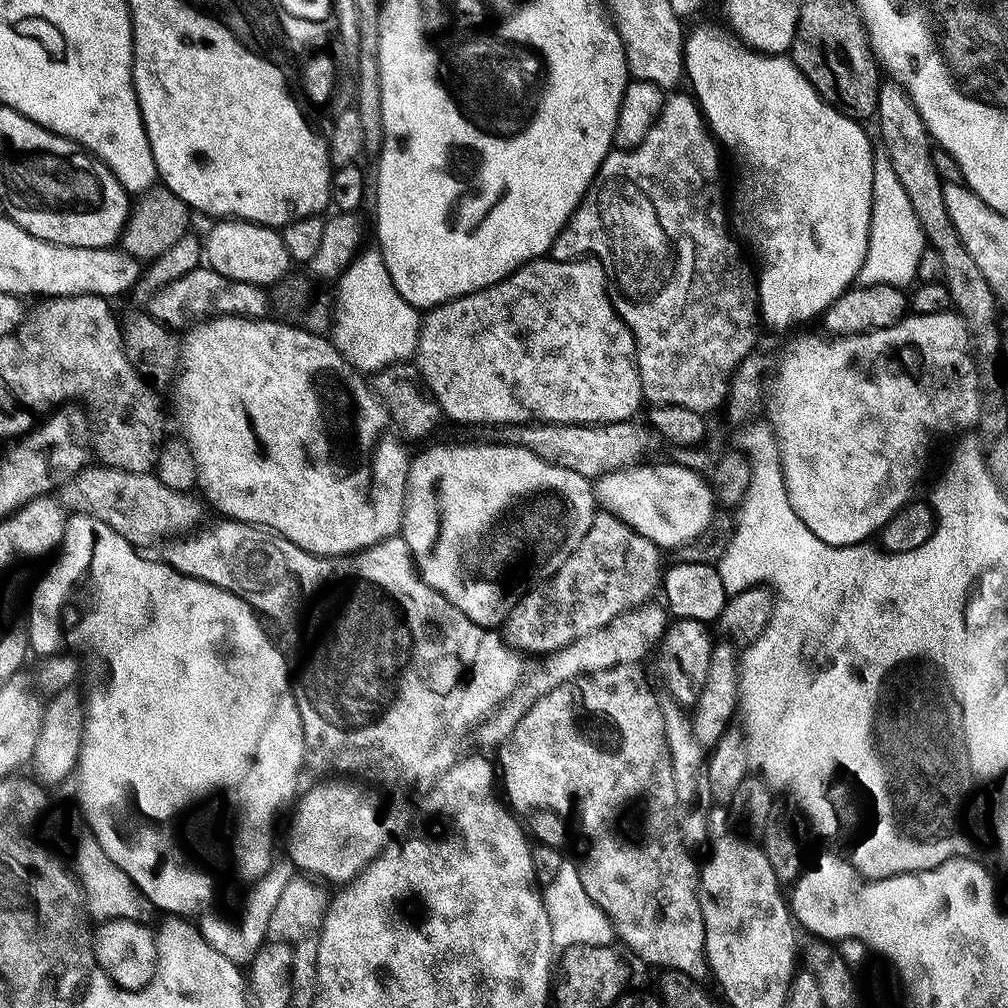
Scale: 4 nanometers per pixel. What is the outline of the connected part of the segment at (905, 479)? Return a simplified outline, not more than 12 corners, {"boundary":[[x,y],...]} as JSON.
{"boundary":[[955,311],[784,356],[766,400],[790,506],[875,537],[928,447],[980,418]]}

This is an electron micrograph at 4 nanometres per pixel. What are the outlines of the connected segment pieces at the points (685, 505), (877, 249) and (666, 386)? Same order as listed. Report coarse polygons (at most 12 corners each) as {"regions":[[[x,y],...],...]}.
{"regions":[[[648,464],[595,481],[599,507],[661,550],[706,531],[709,481]],[[880,150],[864,286],[916,280],[924,228]],[[669,95],[609,152],[551,259],[589,256],[644,400],[711,414],[758,280],[721,145]]]}

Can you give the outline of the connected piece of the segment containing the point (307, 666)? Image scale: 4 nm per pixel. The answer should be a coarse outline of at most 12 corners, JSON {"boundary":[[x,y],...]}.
{"boundary":[[403,535],[166,563],[292,632],[309,769],[423,801],[526,676]]}

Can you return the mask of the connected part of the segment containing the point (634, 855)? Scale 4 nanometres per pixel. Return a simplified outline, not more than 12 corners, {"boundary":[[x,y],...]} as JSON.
{"boundary":[[639,663],[498,748],[513,809],[576,811],[623,947],[703,981],[700,869]]}

